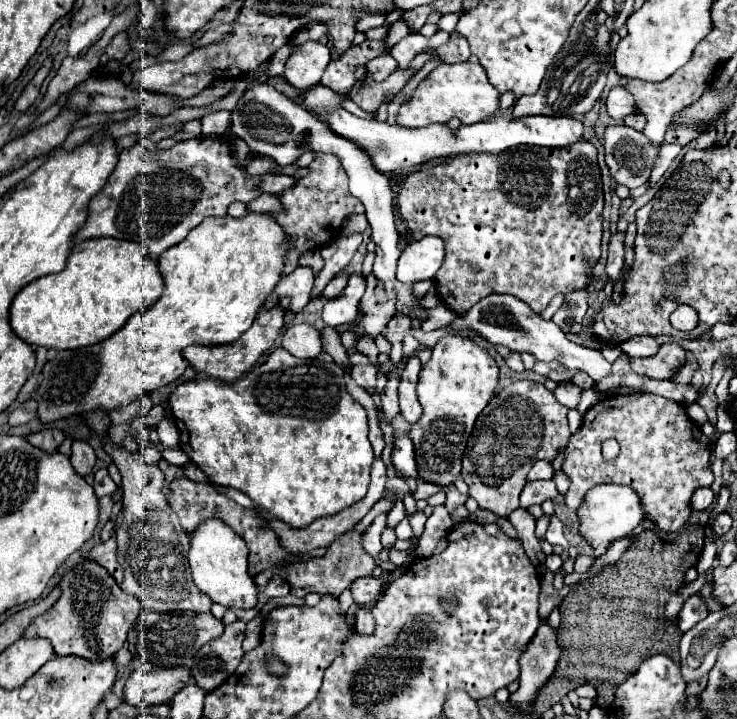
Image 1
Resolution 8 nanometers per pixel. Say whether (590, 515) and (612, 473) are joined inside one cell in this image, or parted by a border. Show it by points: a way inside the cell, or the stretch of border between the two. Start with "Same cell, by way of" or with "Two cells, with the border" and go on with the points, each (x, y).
Two cells, with the border (577, 513), (579, 508), (582, 508), (582, 505), (586, 503), (587, 494), (591, 488), (599, 484), (627, 485), (635, 490)

